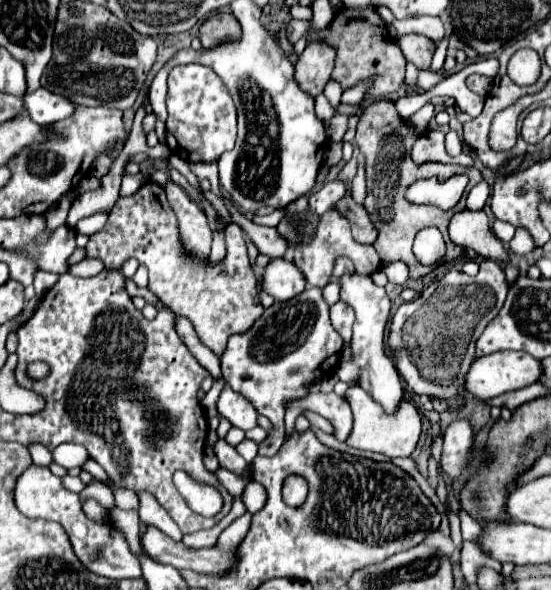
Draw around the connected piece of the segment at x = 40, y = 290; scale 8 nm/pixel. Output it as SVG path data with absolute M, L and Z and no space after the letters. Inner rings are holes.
M39 270L33 281L35 292L39 295L44 295L54 286L58 278L59 276L57 274Z

